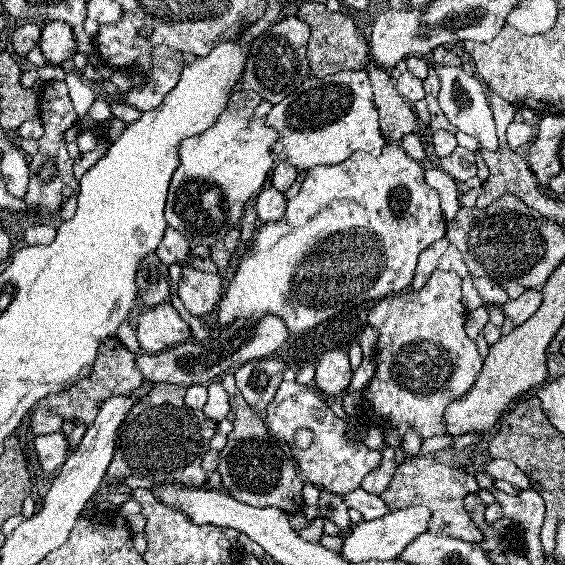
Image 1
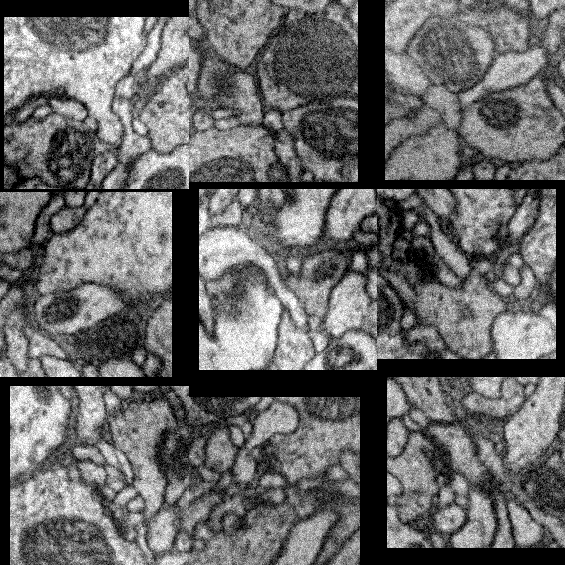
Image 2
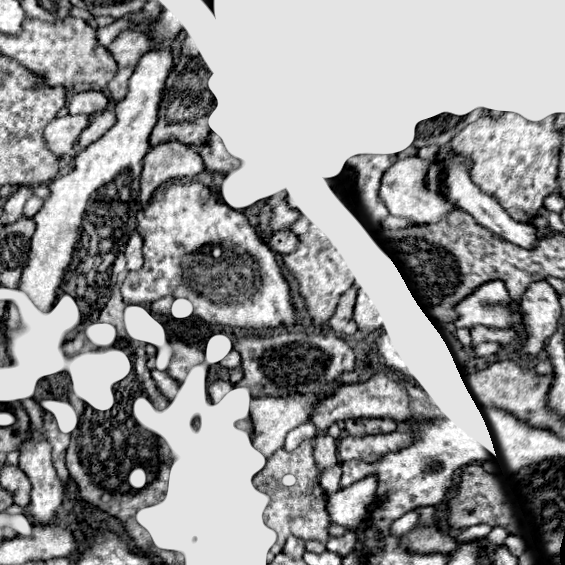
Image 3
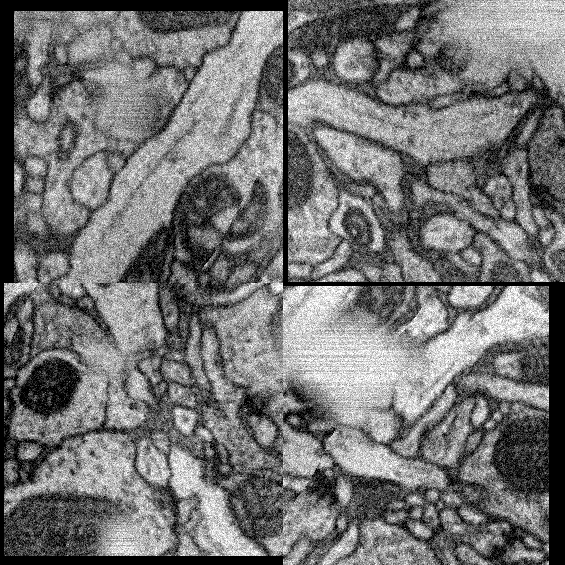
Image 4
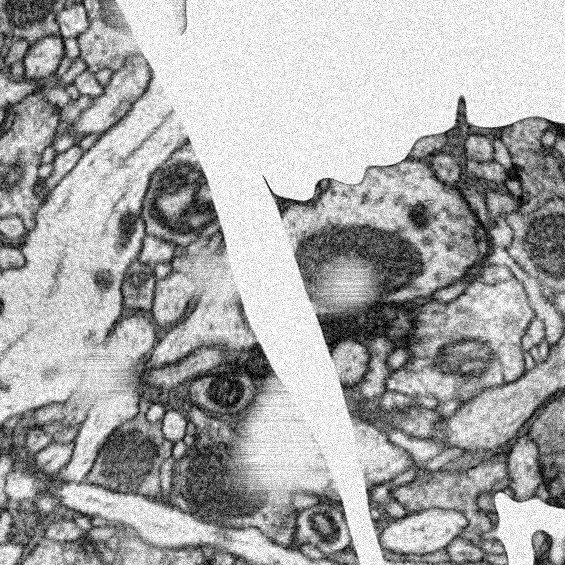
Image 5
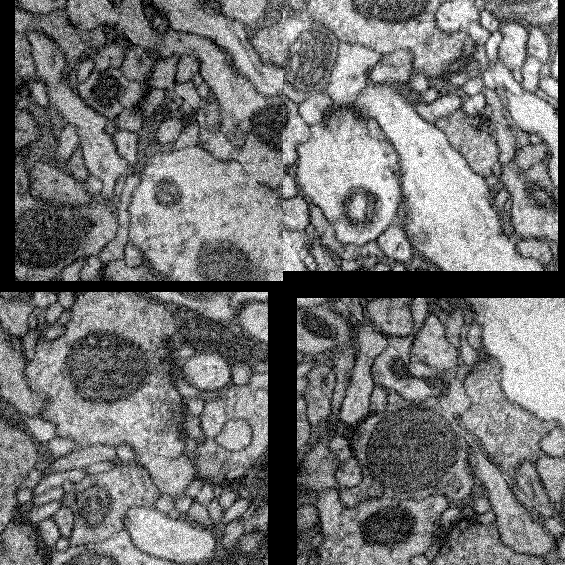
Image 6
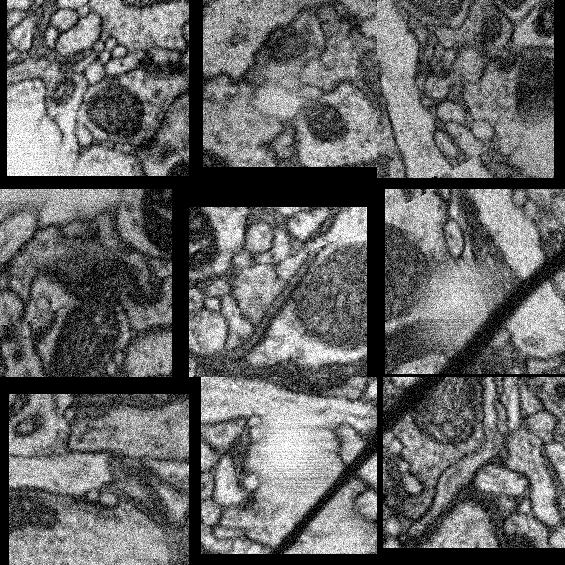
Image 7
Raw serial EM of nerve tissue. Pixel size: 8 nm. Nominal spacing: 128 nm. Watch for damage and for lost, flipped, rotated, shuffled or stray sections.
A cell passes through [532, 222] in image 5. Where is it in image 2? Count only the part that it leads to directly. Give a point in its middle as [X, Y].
[183, 454]

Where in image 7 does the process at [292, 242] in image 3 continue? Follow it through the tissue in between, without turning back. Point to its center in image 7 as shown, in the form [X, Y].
[287, 267]

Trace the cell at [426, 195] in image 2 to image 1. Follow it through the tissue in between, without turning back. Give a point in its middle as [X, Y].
[258, 380]

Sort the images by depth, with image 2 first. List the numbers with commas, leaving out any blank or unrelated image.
2, 6, 1, 5, 4, 7, 3

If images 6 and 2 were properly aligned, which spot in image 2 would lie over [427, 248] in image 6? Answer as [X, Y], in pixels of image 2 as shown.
[336, 235]

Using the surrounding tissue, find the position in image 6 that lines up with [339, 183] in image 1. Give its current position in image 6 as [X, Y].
[231, 185]

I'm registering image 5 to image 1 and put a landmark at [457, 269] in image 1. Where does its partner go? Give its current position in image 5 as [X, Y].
[505, 275]

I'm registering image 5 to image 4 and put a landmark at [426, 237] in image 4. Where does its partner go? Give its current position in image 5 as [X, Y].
[424, 535]

